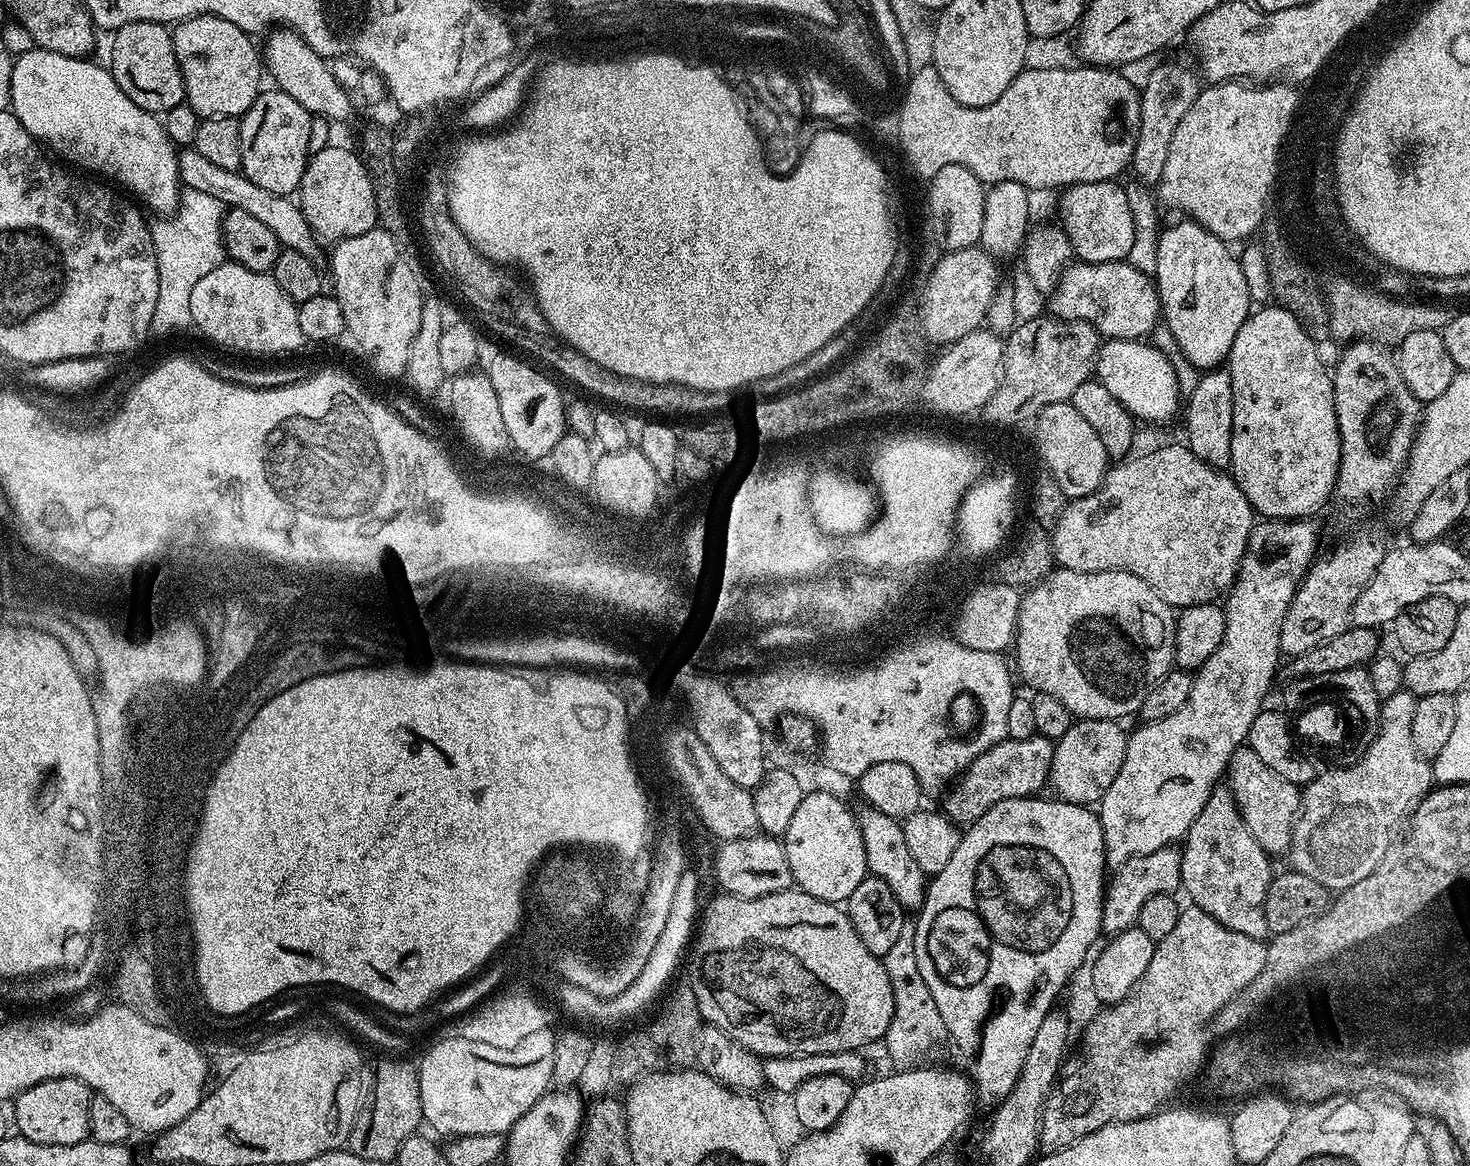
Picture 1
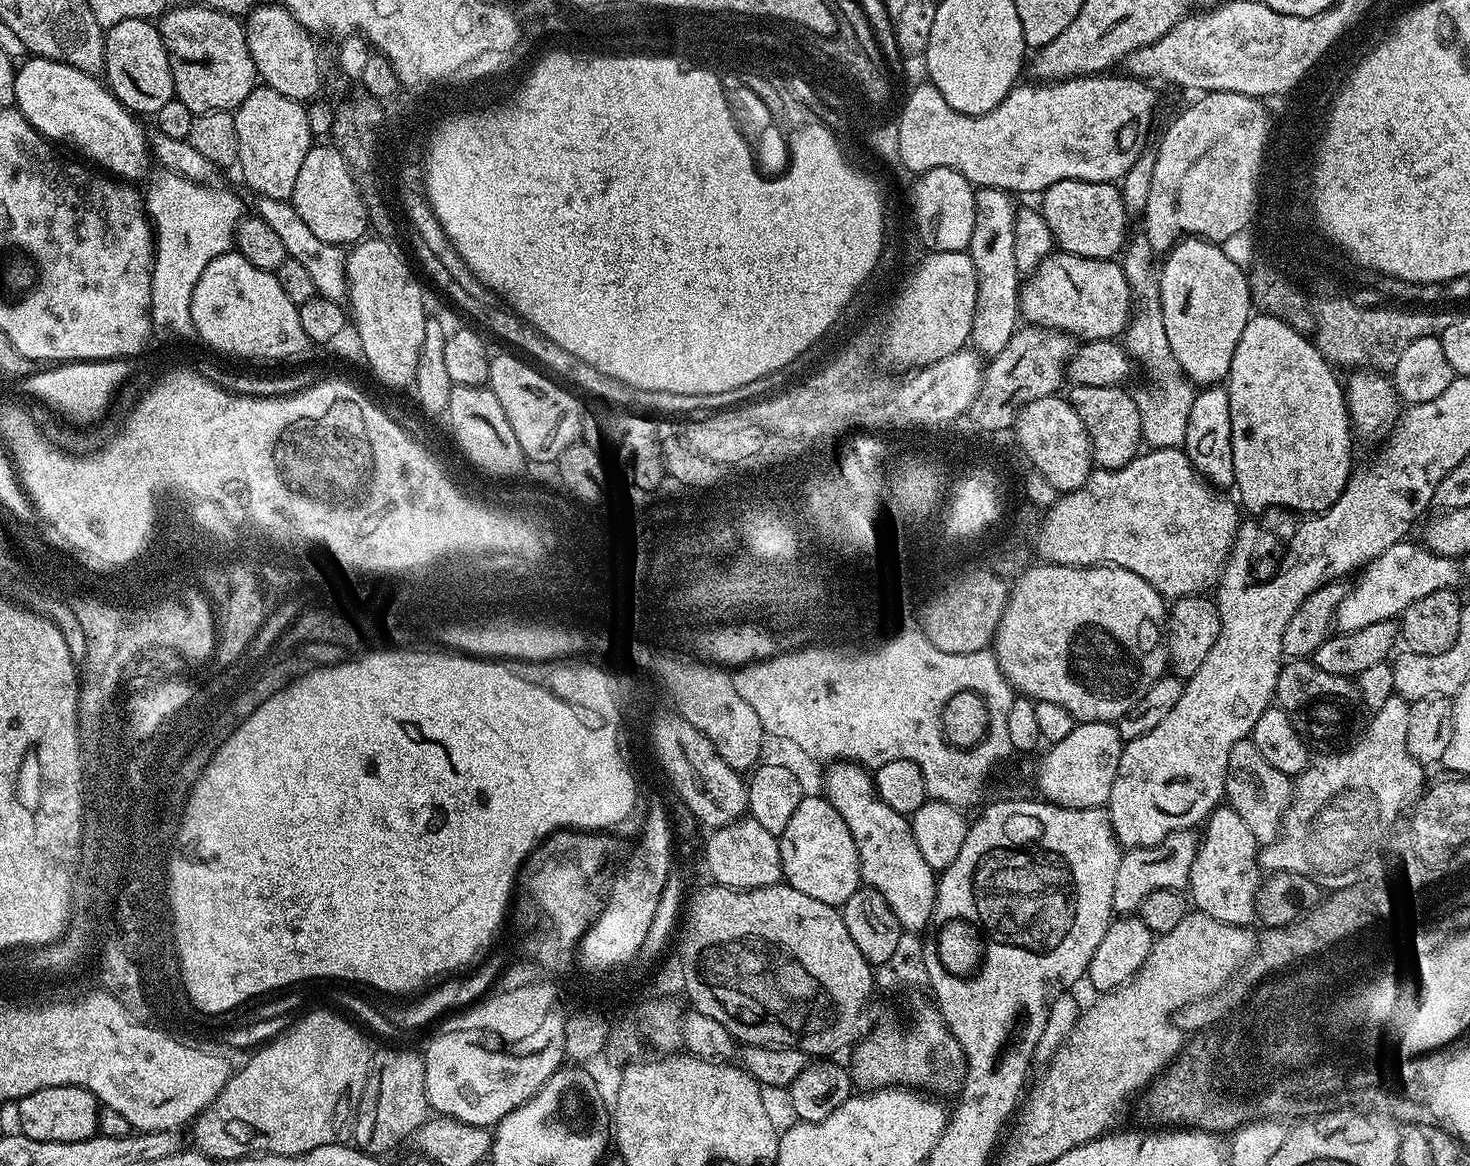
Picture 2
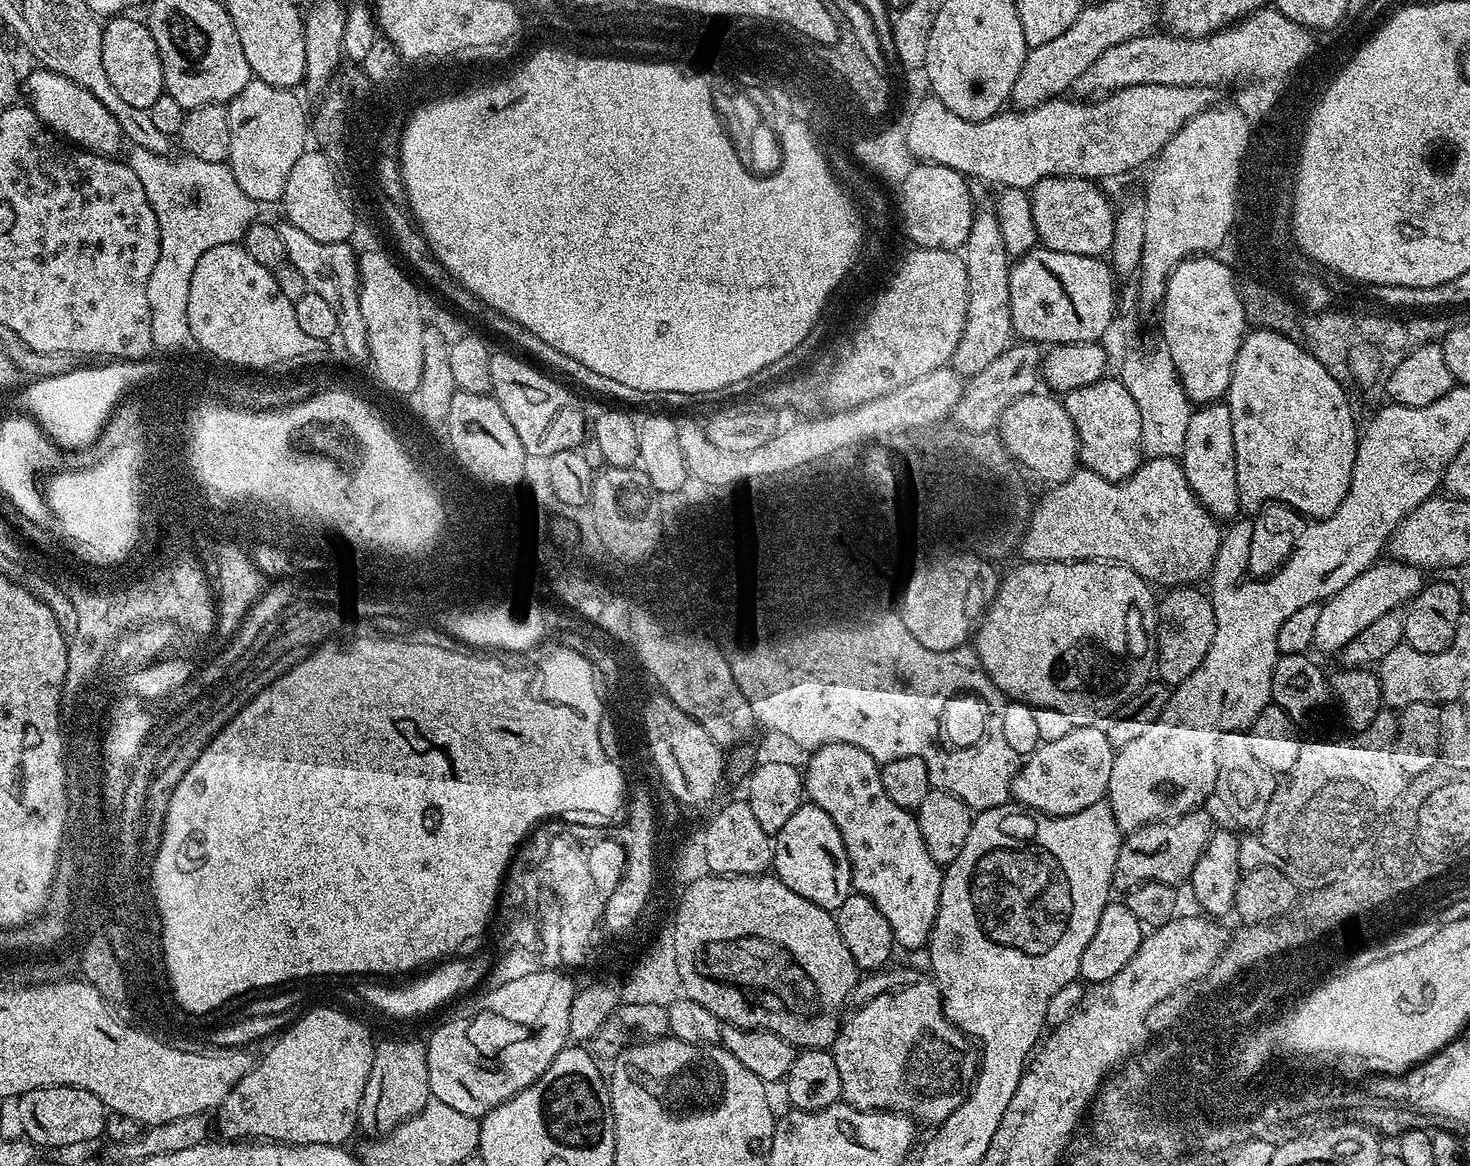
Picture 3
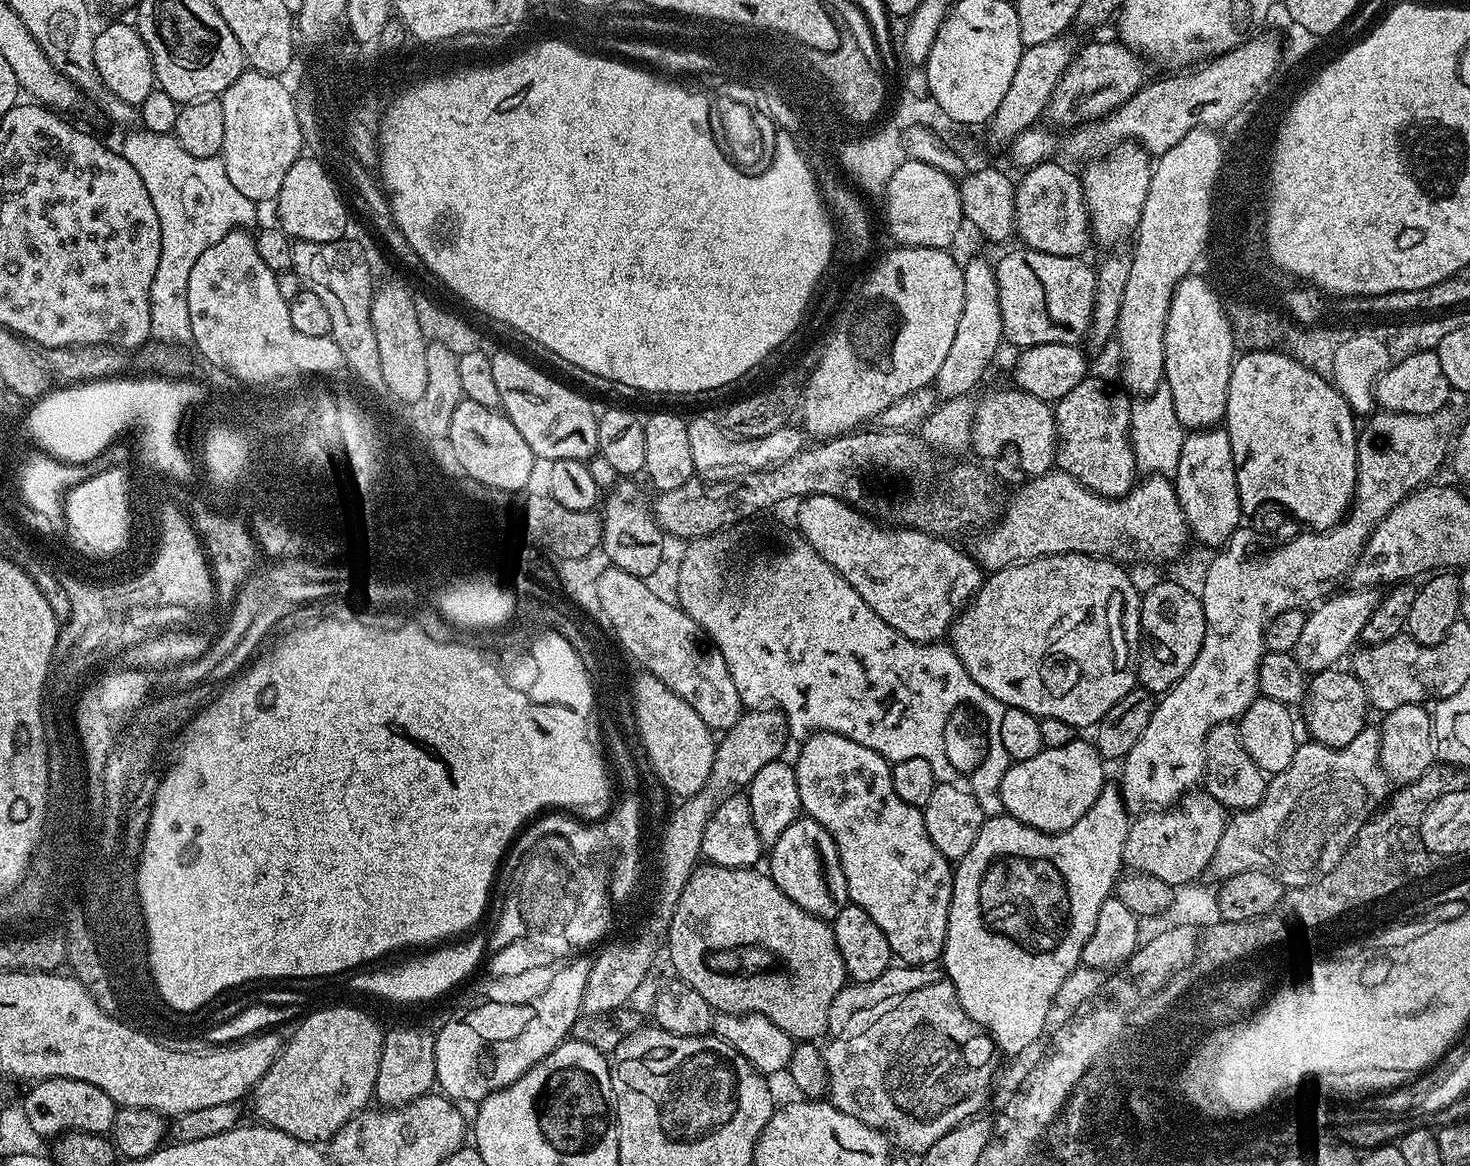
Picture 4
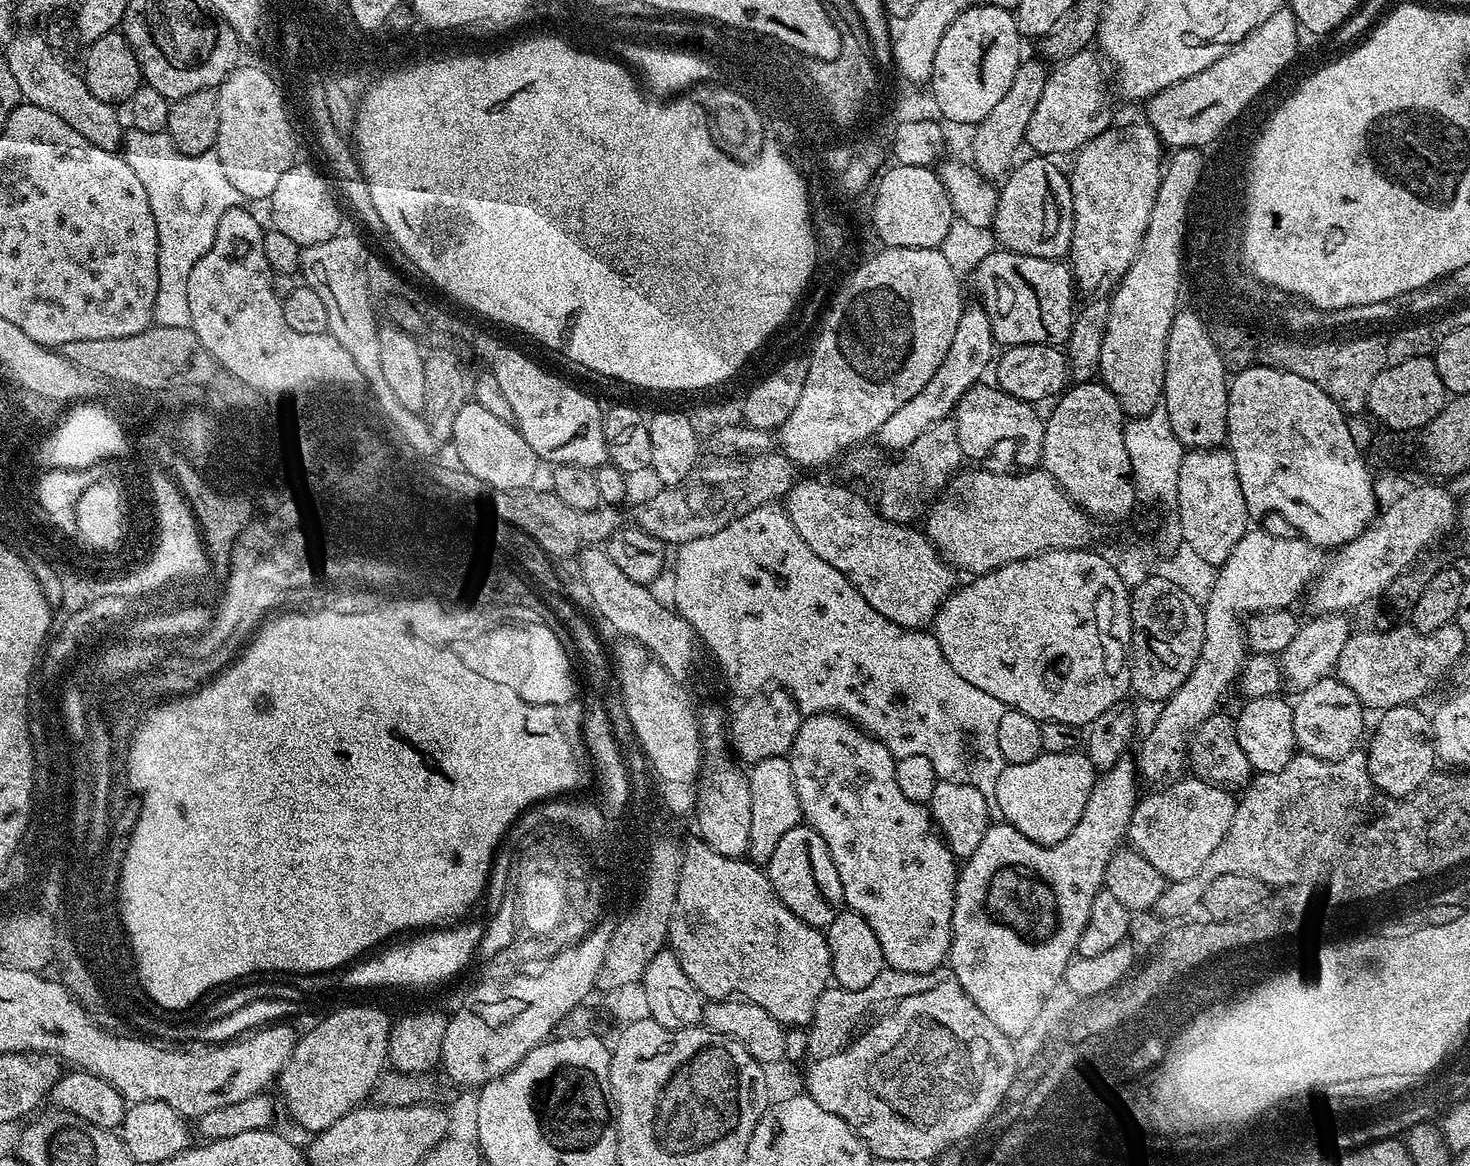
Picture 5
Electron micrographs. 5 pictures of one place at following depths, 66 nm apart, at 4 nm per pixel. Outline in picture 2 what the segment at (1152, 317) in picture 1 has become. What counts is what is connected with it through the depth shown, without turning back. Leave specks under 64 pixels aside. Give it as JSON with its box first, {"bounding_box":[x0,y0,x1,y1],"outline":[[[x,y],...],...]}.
{"bounding_box":[1020,251,1134,340],"outline":[[[1053,251],[1023,281],[1020,311],[1029,325],[1056,328],[1073,338],[1111,340],[1127,328],[1134,311],[1132,287],[1115,259],[1095,260]]]}

